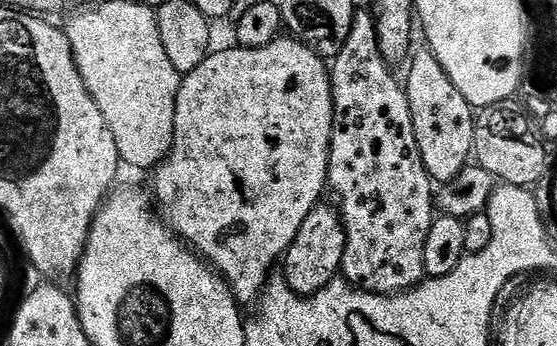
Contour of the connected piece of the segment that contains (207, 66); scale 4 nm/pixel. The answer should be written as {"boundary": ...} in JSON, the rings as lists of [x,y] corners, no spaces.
{"boundary":[[[279,38],[273,40],[268,46],[260,46],[259,48],[240,48],[237,46],[231,46],[226,48],[223,52],[218,50],[211,51],[204,62],[200,62],[200,66],[196,66],[196,70],[185,73],[182,76],[182,85],[178,91],[178,97],[176,98],[176,118],[174,119],[174,148],[167,154],[166,159],[158,165],[154,176],[154,192],[156,197],[156,208],[160,213],[163,220],[170,225],[175,234],[177,234],[193,251],[197,252],[219,276],[225,280],[226,285],[234,291],[234,297],[238,300],[239,305],[247,306],[246,304],[253,305],[255,301],[262,295],[263,288],[266,287],[268,281],[271,279],[272,273],[275,271],[276,265],[285,256],[286,252],[292,246],[292,238],[296,238],[296,233],[300,231],[300,226],[304,222],[304,218],[308,218],[308,214],[312,214],[314,208],[319,207],[320,201],[318,200],[322,196],[322,191],[325,193],[328,188],[328,177],[330,175],[330,139],[332,138],[332,126],[334,125],[334,103],[332,102],[332,86],[330,85],[330,68],[327,61],[318,53],[312,51],[310,47],[303,44],[301,40],[297,38]]]}

